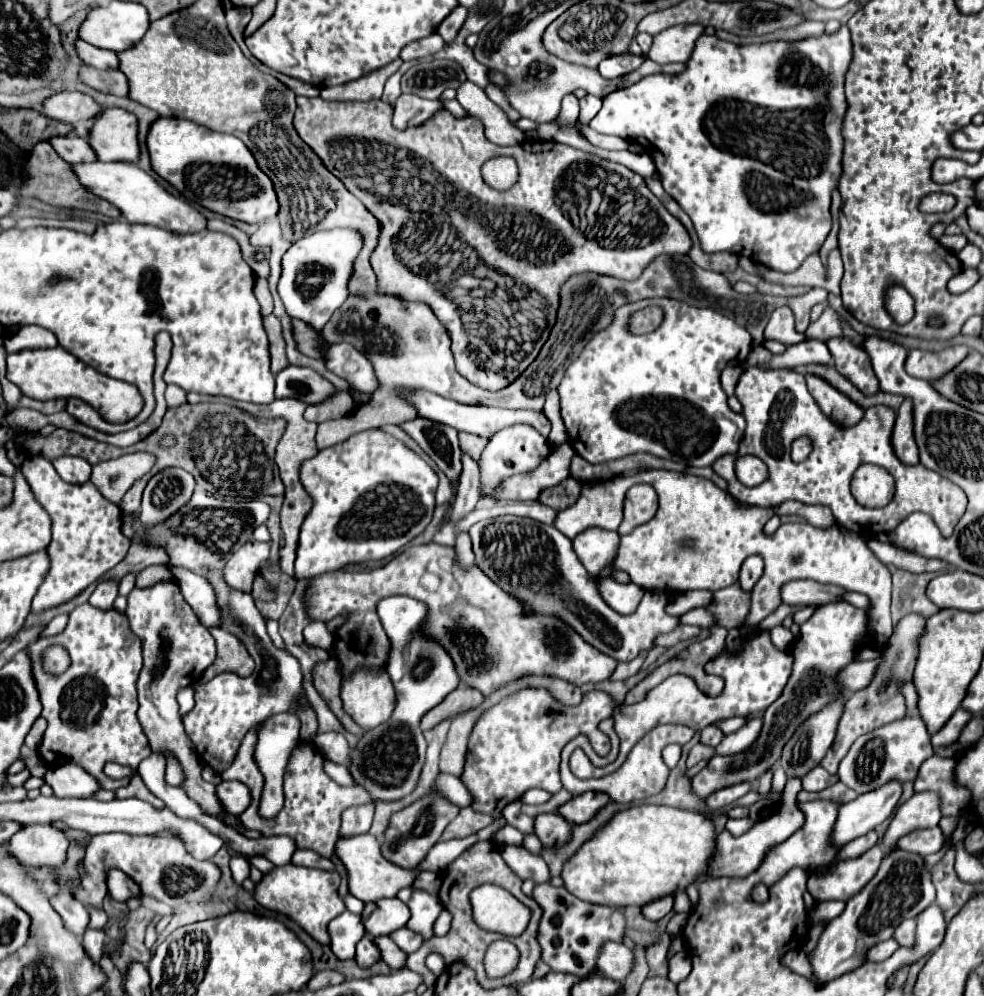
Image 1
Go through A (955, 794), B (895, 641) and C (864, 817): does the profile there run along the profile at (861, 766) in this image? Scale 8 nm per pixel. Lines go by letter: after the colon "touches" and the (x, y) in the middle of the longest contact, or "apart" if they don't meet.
A: touches (921, 765)
B: touches (863, 735)
C: touches (880, 786)

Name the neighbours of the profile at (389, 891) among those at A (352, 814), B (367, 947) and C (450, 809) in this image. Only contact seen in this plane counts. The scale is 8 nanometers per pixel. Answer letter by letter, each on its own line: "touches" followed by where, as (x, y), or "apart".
A: touches (354, 835)
B: apart
C: touches (392, 860)

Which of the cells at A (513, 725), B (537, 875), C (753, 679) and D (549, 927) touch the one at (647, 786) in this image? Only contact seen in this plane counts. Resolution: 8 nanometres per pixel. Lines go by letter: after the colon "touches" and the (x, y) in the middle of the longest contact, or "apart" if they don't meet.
A: touches (562, 749)
B: apart
C: touches (628, 752)
D: apart

